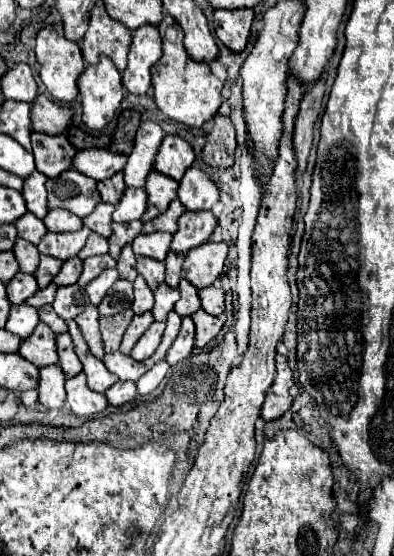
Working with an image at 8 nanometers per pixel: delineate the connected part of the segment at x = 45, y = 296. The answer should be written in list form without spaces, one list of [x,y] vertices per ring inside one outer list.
[[[51,282],[47,288],[39,290],[39,292],[33,294],[29,300],[25,300],[25,304],[33,306],[33,308],[41,308],[41,306],[45,306],[45,304],[53,304],[53,300],[55,300],[55,292],[57,292],[57,284]]]

